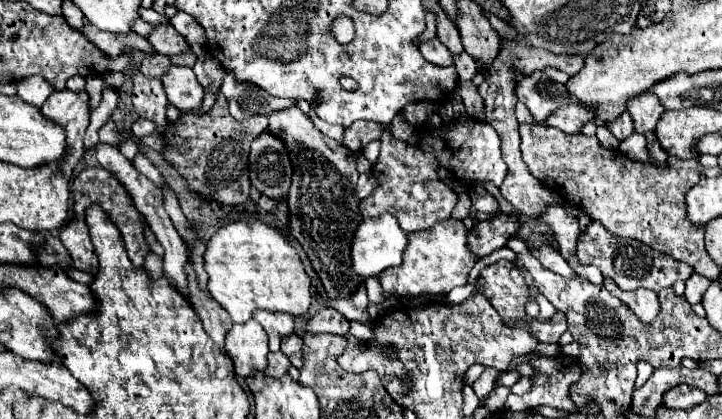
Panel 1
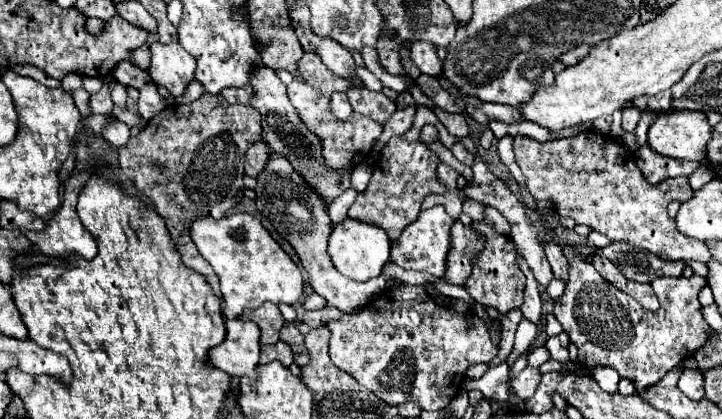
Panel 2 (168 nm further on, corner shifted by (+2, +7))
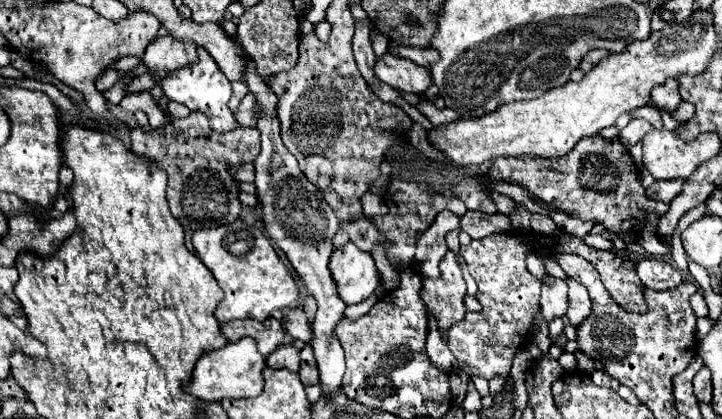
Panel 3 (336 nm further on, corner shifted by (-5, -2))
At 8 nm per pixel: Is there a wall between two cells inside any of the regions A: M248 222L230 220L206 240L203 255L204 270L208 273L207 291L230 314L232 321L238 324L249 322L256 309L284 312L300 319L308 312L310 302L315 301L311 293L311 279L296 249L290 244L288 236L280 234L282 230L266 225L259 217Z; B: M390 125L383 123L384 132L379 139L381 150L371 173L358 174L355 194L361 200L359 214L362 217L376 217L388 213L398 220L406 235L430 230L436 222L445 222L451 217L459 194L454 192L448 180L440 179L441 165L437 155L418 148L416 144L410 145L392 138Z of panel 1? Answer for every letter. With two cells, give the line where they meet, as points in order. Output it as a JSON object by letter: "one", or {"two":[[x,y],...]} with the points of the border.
{"A":"one","B":{"two":[[371,173],[376,184],[372,191],[361,201]]}}

